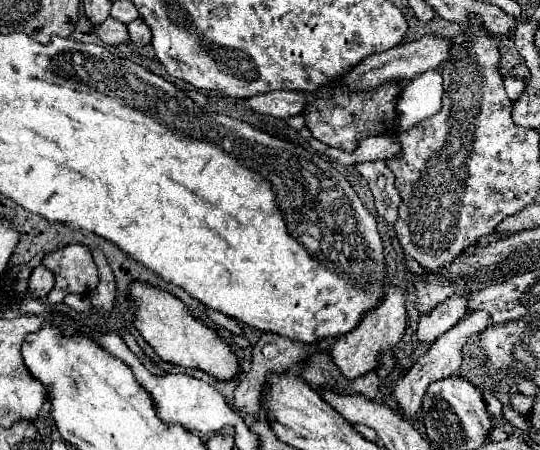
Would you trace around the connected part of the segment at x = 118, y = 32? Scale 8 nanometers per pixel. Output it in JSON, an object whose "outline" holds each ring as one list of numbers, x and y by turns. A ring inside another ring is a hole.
{"outline":[[107,18,103,24,91,24,91,30,105,42,105,44,123,44,129,42,127,28,119,20]]}

